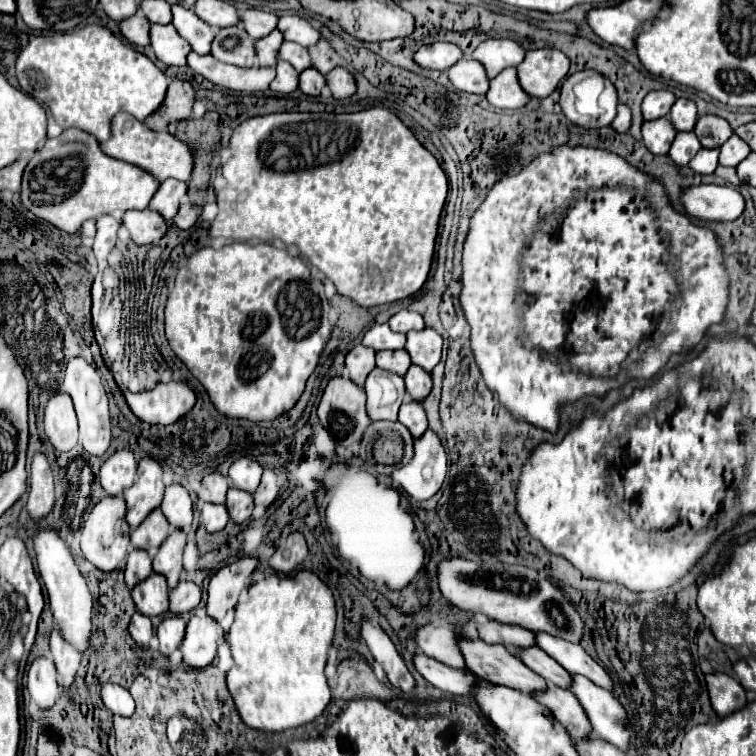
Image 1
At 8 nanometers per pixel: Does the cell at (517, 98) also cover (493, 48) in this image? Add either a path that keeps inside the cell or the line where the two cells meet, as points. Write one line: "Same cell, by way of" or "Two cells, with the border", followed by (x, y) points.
Two cells, with the border (490, 79), (493, 79), (494, 77), (496, 77), (496, 75), (499, 75), (504, 69), (510, 67), (516, 68)

